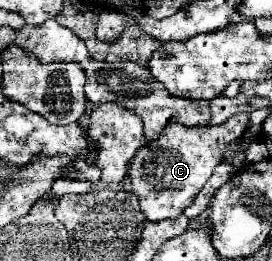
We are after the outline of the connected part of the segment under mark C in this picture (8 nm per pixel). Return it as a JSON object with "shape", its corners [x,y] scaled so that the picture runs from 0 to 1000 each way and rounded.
{"shape":[[[835,467],[746,498],[621,475],[585,536],[540,544],[526,567],[511,567],[511,582],[482,613],[474,697],[540,843],[577,851],[607,835],[651,835],[717,766],[732,728],[783,667],[783,644],[820,613],[835,552],[849,552],[849,536],[871,536],[864,498],[835,506],[835,490]]]}

